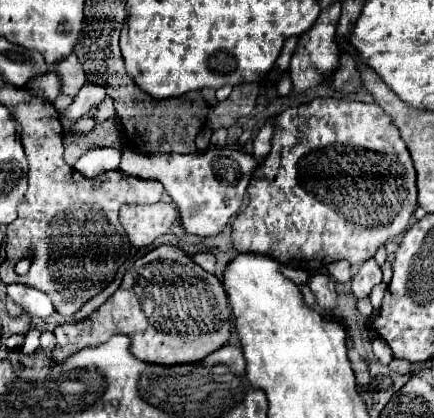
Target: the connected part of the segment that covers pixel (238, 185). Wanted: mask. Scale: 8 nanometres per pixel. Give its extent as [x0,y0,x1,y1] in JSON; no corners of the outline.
[119,149,257,237]

